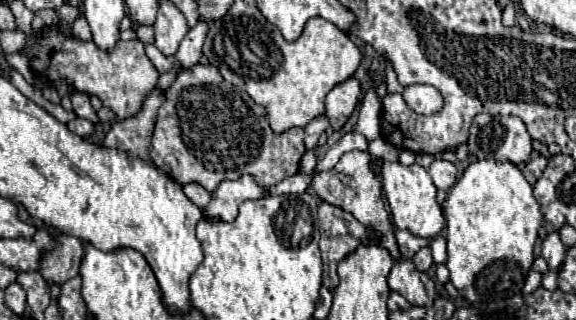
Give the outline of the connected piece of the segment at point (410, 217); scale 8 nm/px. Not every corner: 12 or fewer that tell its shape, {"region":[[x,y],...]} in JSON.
{"region":[[372,163],[396,229],[432,239],[444,215],[422,165]]}

